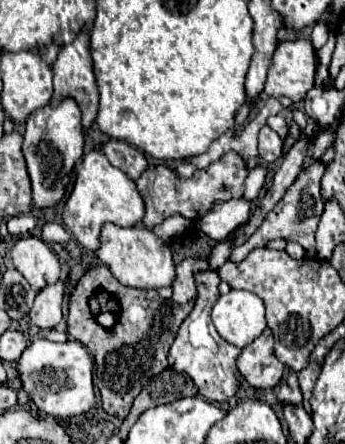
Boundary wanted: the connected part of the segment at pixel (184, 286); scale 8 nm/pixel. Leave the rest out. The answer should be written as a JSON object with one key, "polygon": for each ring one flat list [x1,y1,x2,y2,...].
{"polygon":[[184,259,182,263,178,263,178,267,176,267,176,281,172,285,172,289,174,289,172,301,180,303,180,305,192,301,196,297,194,273,208,269,208,263,202,261,202,259]]}

